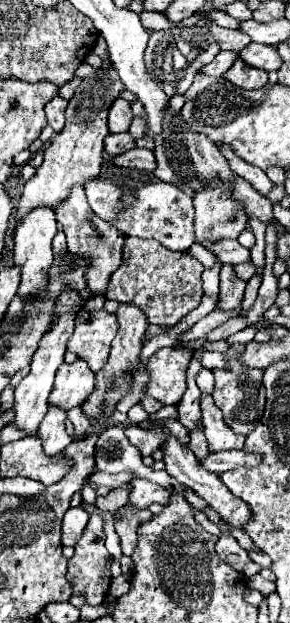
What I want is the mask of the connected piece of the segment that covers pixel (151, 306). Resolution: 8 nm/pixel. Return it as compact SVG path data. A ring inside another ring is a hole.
M125 238L123 246L123 264L111 276L105 296L109 300L117 300L123 304L133 304L141 312L145 312L149 324L157 326L175 326L185 314L195 310L203 298L203 286L195 284L195 276L201 282L203 266L197 260L185 260L185 252L171 252L165 246L157 244L155 240L141 240L141 238ZM185 262L189 268L197 268L193 272L193 284L187 276L185 282Z

